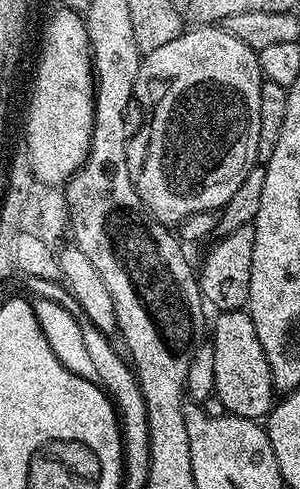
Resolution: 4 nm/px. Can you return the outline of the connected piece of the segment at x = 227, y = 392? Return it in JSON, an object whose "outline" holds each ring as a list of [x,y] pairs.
{"outline":[[[236,309],[216,314],[217,322],[211,325],[211,344],[215,355],[215,387],[213,392],[223,403],[226,414],[235,417],[268,418],[270,409],[275,404],[275,390],[271,379],[271,367],[267,363],[267,355],[263,355],[263,343],[259,343],[259,335],[255,335],[255,323],[245,309]]]}

